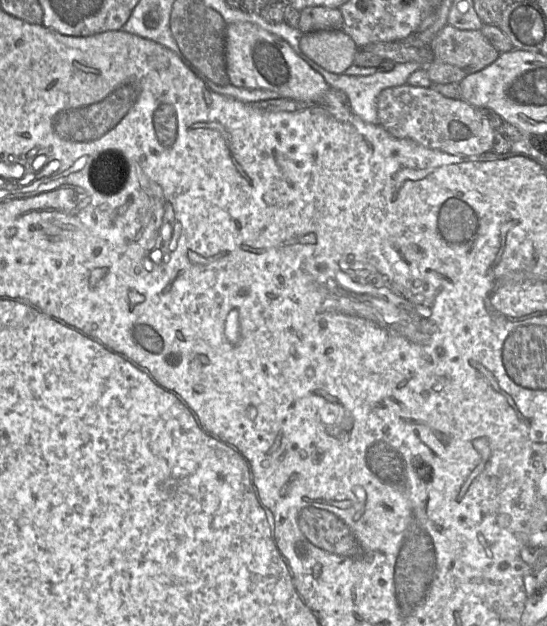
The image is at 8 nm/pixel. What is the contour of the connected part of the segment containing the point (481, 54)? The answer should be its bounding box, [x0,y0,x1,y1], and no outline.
[429,24,500,75]

